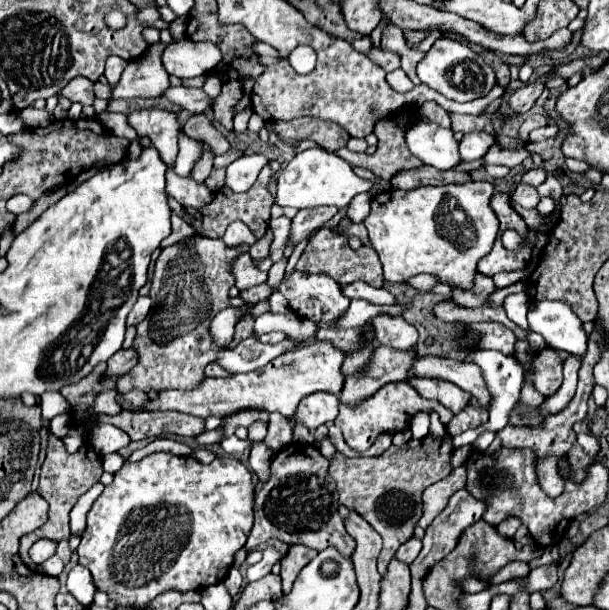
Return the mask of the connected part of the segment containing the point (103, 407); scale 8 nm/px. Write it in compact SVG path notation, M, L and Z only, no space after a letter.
M109 390L109 392L103 392L103 394L99 394L97 396L97 400L95 400L95 406L93 406L93 412L95 414L117 414L117 412L121 412L123 408L121 408L119 404L119 392L117 390Z

